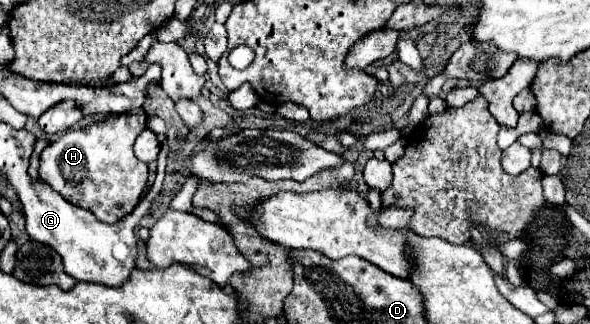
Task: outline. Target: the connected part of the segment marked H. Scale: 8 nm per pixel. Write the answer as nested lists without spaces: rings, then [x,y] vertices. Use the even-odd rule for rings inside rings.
[[[141,108],[111,116],[87,128],[69,130],[41,152],[39,178],[59,192],[67,202],[93,212],[103,222],[117,222],[133,212],[145,188],[147,164],[133,154],[137,136],[145,130],[147,116]]]

